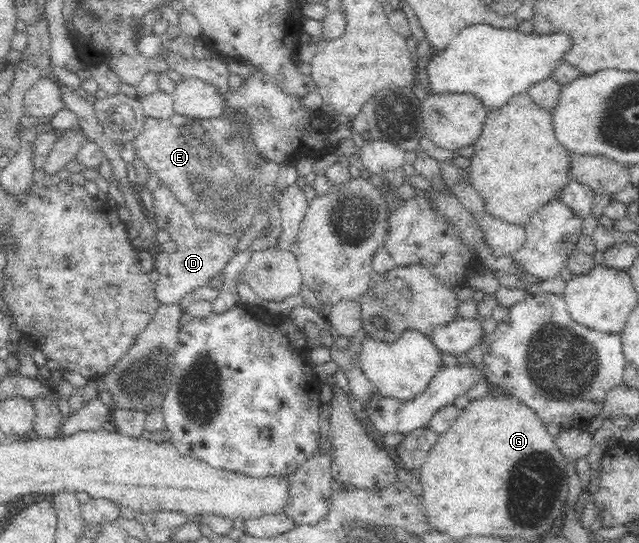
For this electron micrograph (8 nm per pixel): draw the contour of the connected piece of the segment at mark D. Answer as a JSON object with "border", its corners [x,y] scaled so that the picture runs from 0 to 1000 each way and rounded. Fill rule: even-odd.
{"border":[[[250,331],[249,339],[238,352],[238,392],[230,396],[244,422],[257,422],[266,431],[264,448],[272,453],[269,466],[254,462],[241,470],[241,499],[249,508],[244,521],[249,558],[269,558],[307,536],[310,529],[329,527],[341,510],[351,516],[354,488],[372,470],[369,459],[387,420],[374,418],[372,424],[357,429],[335,424],[332,416],[310,414],[304,394],[272,357],[269,339],[263,339],[260,331]]]}

